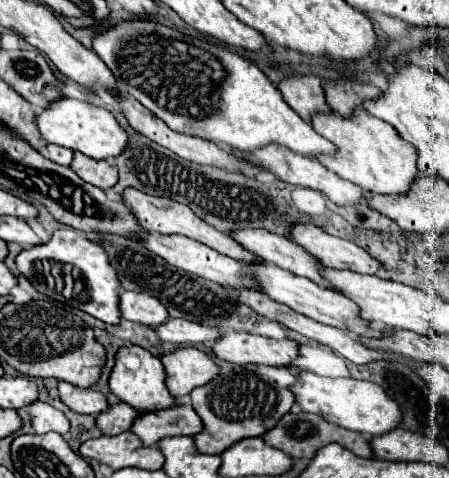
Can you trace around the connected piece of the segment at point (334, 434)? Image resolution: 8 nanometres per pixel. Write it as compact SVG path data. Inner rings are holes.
M287 413L287 415L283 415L281 421L273 429L269 429L267 433L261 435L261 439L267 445L271 445L271 447L275 447L275 449L279 449L283 453L287 453L289 457L299 457L299 459L313 457L315 449L319 449L321 445L327 445L327 443L339 443L339 445L343 445L345 449L353 451L359 457L373 457L369 441L367 441L365 435L341 429L339 425L323 421L323 417L315 417L311 413L309 415L307 413Z

